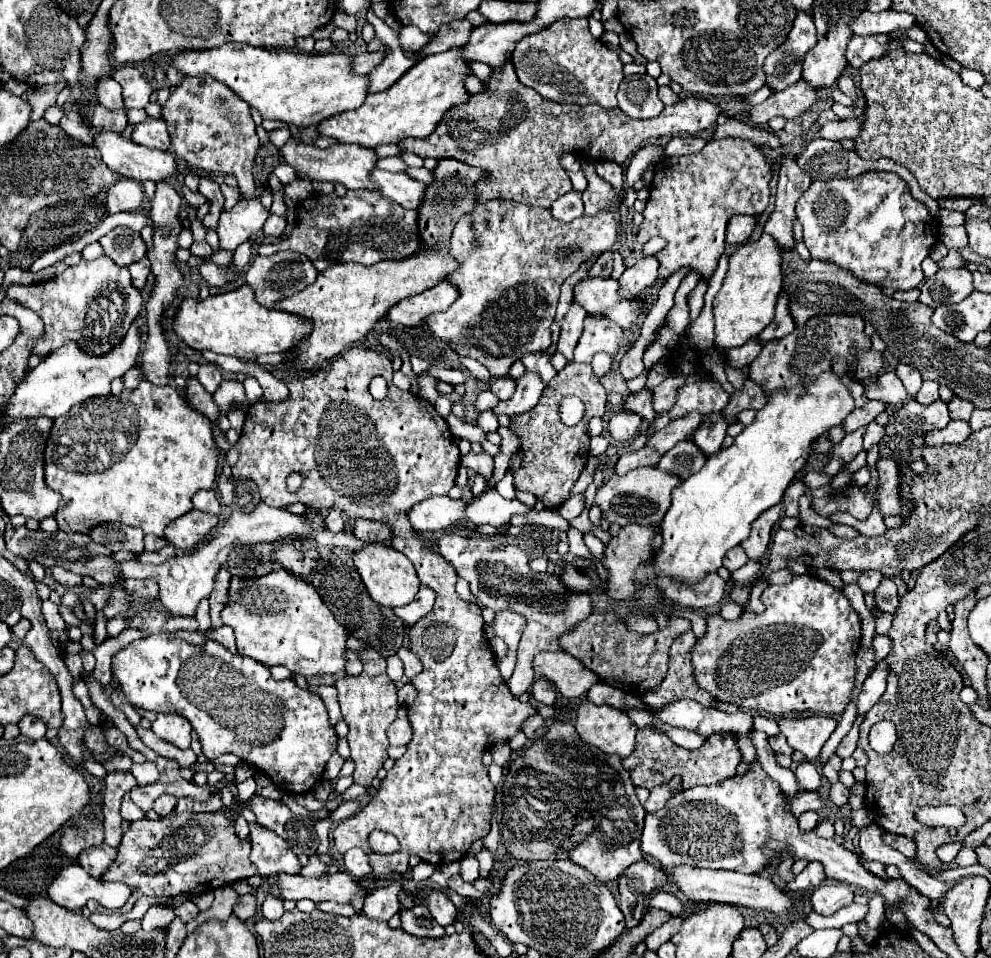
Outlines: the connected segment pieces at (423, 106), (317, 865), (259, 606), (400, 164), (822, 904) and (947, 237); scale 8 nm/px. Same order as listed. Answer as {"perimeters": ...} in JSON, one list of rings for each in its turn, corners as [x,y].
{"perimeters":[[[[458,49],[428,55],[414,69],[400,77],[390,89],[380,93],[370,93],[362,107],[332,115],[330,119],[318,125],[318,133],[322,137],[332,137],[338,143],[356,143],[362,147],[378,147],[388,143],[400,143],[406,137],[428,137],[434,131],[434,125],[442,119],[446,109],[458,105],[462,97],[466,97],[464,75],[470,71],[464,61],[458,61]]],[[[312,855],[308,865],[302,869],[302,875],[306,877],[314,877],[314,879],[320,879],[320,877],[328,877],[328,865],[320,861],[318,855]]],[[[282,567],[254,579],[232,575],[228,599],[228,605],[222,609],[222,621],[234,629],[240,655],[252,657],[268,667],[282,665],[290,673],[306,677],[338,673],[344,669],[348,633],[336,623],[312,583],[290,577]]],[[[384,157],[378,161],[378,167],[386,171],[406,171],[408,169],[408,165],[400,157]]],[[[824,881],[820,887],[812,891],[810,899],[818,915],[832,915],[854,901],[854,889],[848,883]]],[[[950,227],[950,229],[942,229],[940,241],[948,249],[962,249],[968,245],[968,235],[966,235],[964,227]]]]}

